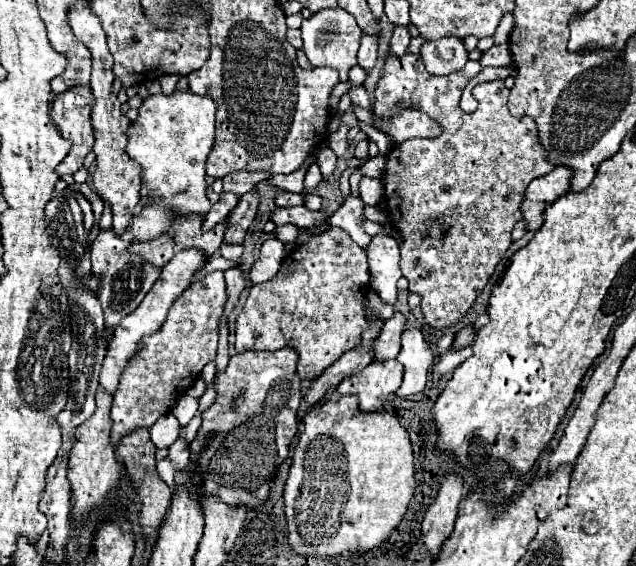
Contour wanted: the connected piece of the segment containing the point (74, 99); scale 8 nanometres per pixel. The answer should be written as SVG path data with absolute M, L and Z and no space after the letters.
M76 85L70 91L56 95L52 103L52 121L56 123L61 135L72 142L68 157L56 169L58 175L74 175L82 167L84 157L92 151L92 105L94 95L90 85Z

